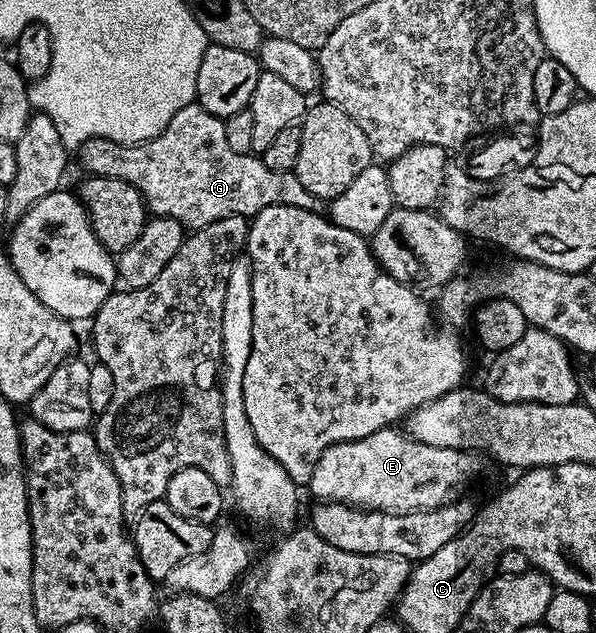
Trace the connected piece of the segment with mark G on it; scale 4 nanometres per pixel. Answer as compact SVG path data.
M197 104L180 108L180 112L172 116L168 128L164 128L162 134L157 134L148 142L121 146L120 143L107 138L93 138L82 145L76 157L82 161L87 175L119 178L132 184L141 192L147 211L151 215L171 218L191 231L204 228L229 214L253 216L260 213L266 206L295 206L315 212L321 211L324 206L323 199L314 198L312 192L308 192L308 188L300 184L300 180L293 172L275 177L273 173L263 172L264 167L261 161L253 153L232 152L232 148L228 148L228 140L224 140L223 119L217 118L212 112L208 112L203 106Z

